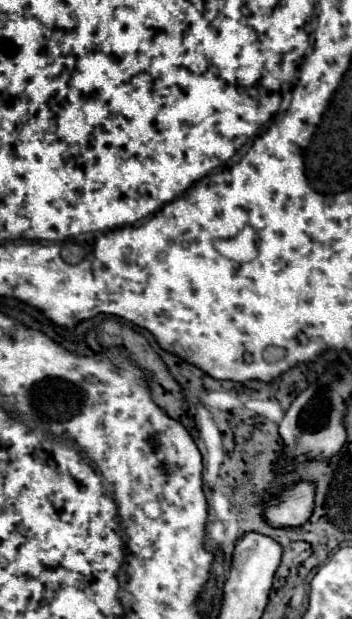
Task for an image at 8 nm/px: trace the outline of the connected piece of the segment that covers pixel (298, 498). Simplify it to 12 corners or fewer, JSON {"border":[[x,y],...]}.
{"border":[[300,482],[266,502],[272,526],[300,526],[314,508],[314,484]]}

